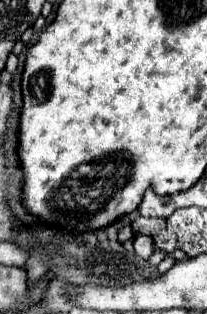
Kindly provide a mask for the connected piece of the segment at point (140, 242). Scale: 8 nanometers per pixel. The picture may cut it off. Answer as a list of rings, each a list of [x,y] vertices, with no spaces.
[[[138,234],[138,236],[134,238],[134,252],[136,252],[140,258],[148,260],[148,258],[154,254],[154,238],[148,236],[148,234]]]

